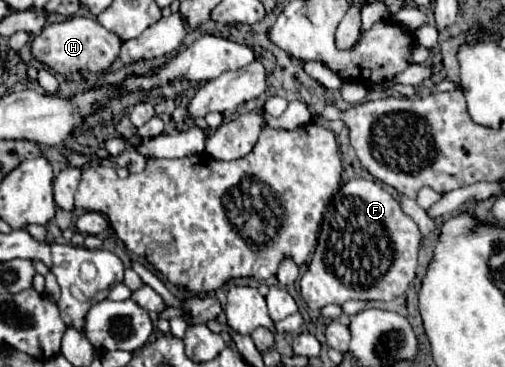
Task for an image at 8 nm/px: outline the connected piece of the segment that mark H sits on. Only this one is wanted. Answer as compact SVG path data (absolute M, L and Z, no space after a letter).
M73 16L69 20L55 22L43 28L43 32L35 36L31 50L33 50L33 56L45 66L49 66L53 72L75 74L81 68L89 72L109 70L109 66L119 56L119 46L121 46L121 40L115 34L107 32L97 20L85 18L85 16Z

